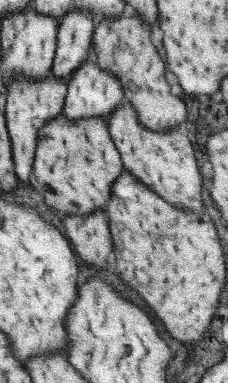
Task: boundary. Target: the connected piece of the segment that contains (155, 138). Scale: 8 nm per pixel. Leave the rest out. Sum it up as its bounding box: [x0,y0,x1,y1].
[107,100,201,209]

